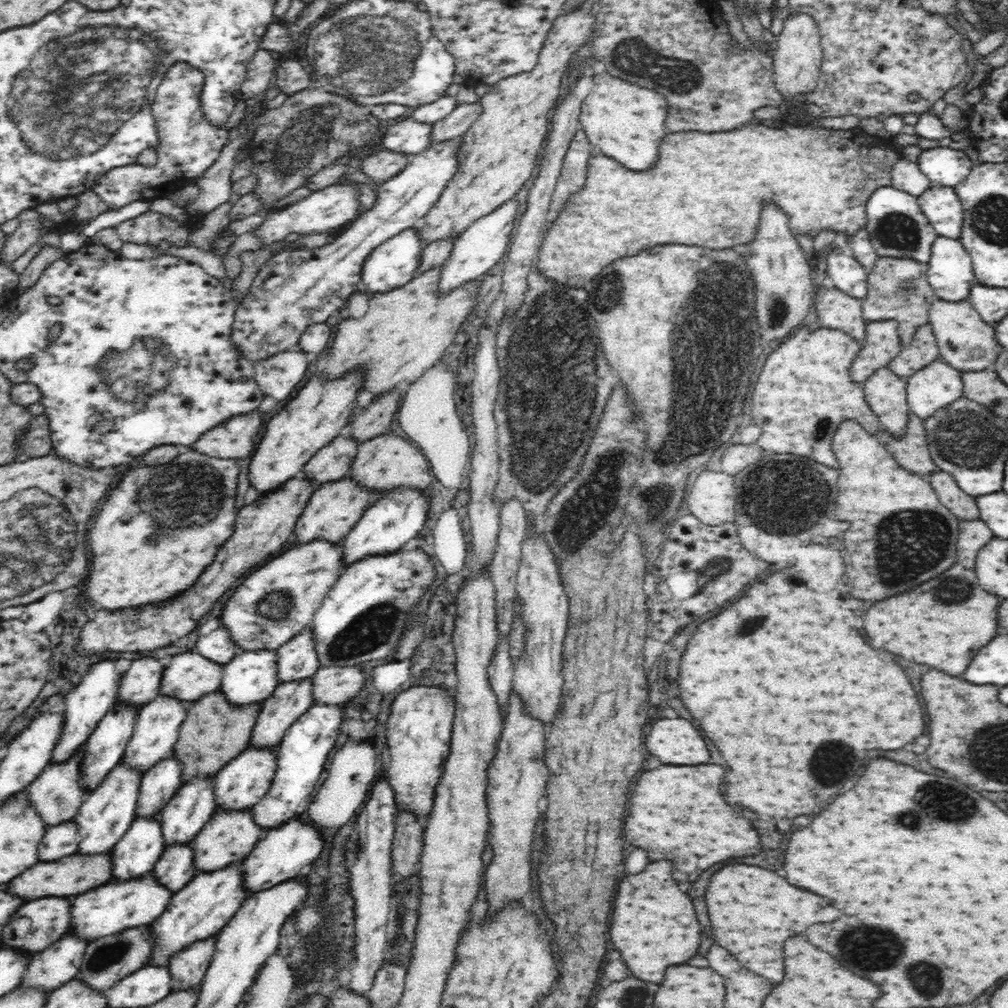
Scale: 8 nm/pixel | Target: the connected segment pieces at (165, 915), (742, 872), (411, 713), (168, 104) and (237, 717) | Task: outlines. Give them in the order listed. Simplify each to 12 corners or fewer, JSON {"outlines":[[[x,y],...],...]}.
{"outlines":[[[243,861],[196,873],[148,925],[147,964],[217,935],[248,897]],[[770,870],[710,878],[716,942],[776,984],[784,942],[842,914]],[[424,684],[386,728],[397,809],[424,822],[450,752],[455,702]],[[169,68],[152,104],[154,166],[106,172],[118,210],[166,197],[217,161],[229,130],[200,113],[204,75]],[[221,690],[189,704],[173,748],[182,782],[248,749],[261,704]]]}

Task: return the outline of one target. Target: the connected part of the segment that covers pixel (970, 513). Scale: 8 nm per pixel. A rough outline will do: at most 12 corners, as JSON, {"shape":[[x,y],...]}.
{"shape":[[934,472],[930,484],[940,502],[964,521],[979,518],[972,496],[946,472]]}

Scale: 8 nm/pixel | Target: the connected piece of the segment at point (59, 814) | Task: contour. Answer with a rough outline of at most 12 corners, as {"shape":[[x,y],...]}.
{"shape":[[85,744],[26,788],[43,824],[72,821],[86,796]]}

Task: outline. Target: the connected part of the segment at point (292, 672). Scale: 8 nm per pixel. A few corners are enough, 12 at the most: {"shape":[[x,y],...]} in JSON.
{"shape":[[310,625],[277,654],[282,684],[320,668]]}

